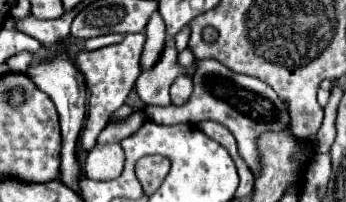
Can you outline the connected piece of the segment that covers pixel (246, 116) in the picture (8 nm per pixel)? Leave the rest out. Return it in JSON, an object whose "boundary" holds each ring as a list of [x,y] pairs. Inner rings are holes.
{"boundary":[[[204,59],[196,63],[194,73],[194,95],[188,99],[188,103],[173,107],[148,106],[144,107],[144,113],[164,125],[174,123],[200,123],[204,119],[214,119],[226,125],[232,135],[238,141],[238,153],[246,161],[246,165],[252,169],[254,177],[260,175],[260,155],[258,155],[258,135],[266,131],[286,131],[290,129],[290,115],[284,105],[284,101],[278,99],[278,95],[272,91],[270,85],[264,81],[250,77],[250,75],[238,75],[230,71],[228,67],[220,65],[218,61]]]}

